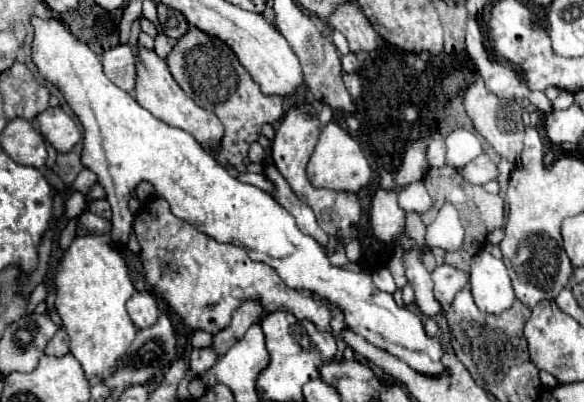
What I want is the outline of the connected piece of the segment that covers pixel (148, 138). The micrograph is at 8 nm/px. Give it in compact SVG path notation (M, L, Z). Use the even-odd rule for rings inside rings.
M32 16L30 18L32 28L34 28L34 40L32 40L32 62L36 64L40 76L54 84L66 98L68 106L76 114L76 118L82 122L84 128L84 138L82 138L82 164L92 170L98 178L98 184L106 190L106 198L112 206L112 240L126 244L132 218L128 210L128 200L130 192L140 184L140 182L150 182L154 186L156 196L168 200L172 214L188 220L196 230L212 236L218 242L230 242L248 252L248 256L256 262L264 262L272 266L278 276L284 280L286 286L296 288L296 290L310 290L320 298L326 298L330 304L340 306L344 316L346 316L346 326L352 328L356 334L364 336L368 342L376 344L378 348L384 348L392 352L396 358L404 360L412 368L416 368L422 374L436 376L444 372L444 366L440 362L444 350L440 342L436 342L432 336L424 332L424 324L420 320L420 314L412 310L414 306L402 306L398 308L392 294L386 294L378 290L372 282L372 278L366 272L350 272L344 268L336 268L330 264L328 256L324 254L324 248L312 240L312 236L302 234L296 228L294 216L284 210L268 192L242 184L238 178L232 178L214 158L208 150L202 148L202 144L188 132L180 128L172 128L166 122L158 120L152 116L146 108L142 108L128 92L120 90L114 82L110 82L102 70L100 56L94 54L86 42L76 38L72 30L58 18L42 18L42 16Z

